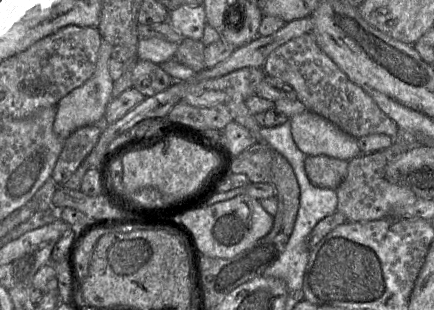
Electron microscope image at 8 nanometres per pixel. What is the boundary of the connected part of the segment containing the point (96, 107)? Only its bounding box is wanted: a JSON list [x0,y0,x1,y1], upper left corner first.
[53,36,114,138]

